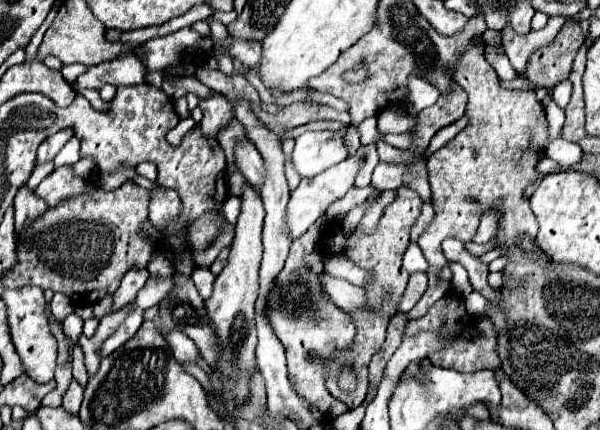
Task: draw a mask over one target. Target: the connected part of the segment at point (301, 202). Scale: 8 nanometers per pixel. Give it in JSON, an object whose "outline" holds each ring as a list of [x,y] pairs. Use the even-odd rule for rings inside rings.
{"outline":[[[353,154],[347,160],[327,168],[325,172],[313,176],[313,178],[303,178],[299,182],[299,186],[293,190],[291,200],[287,204],[287,226],[289,226],[289,234],[291,238],[299,238],[301,234],[305,234],[305,230],[339,198],[345,196],[345,192],[355,184],[355,176],[361,170],[365,156],[363,154]]]}

